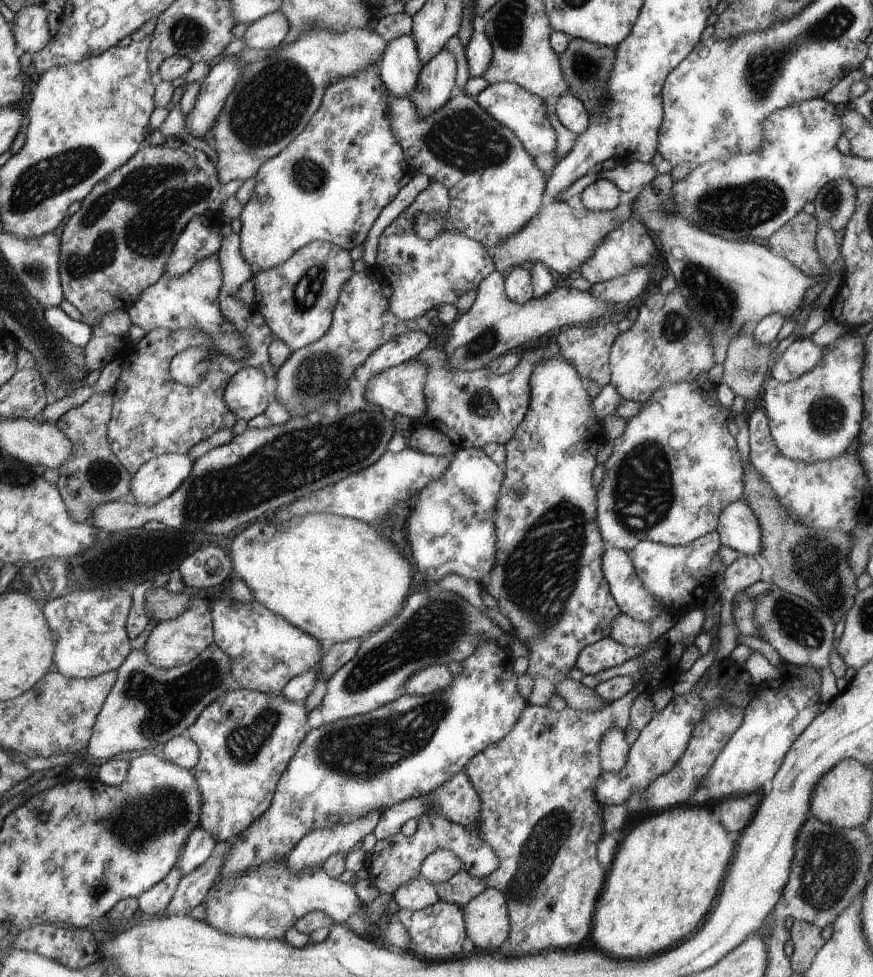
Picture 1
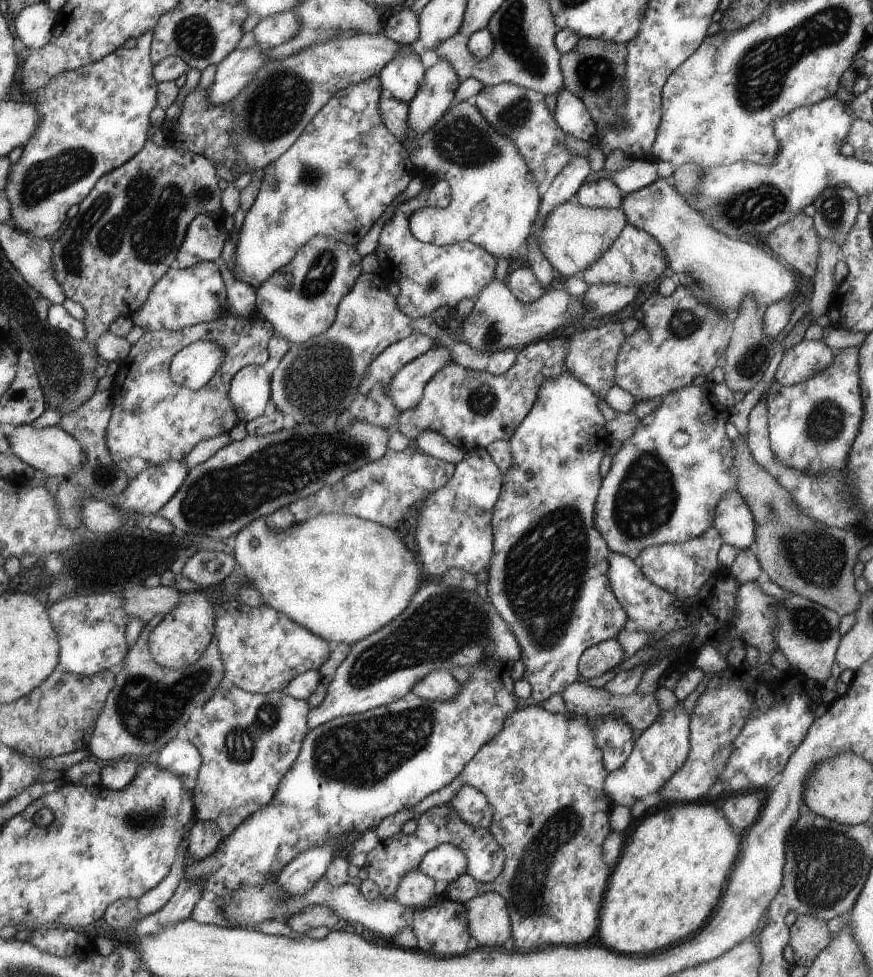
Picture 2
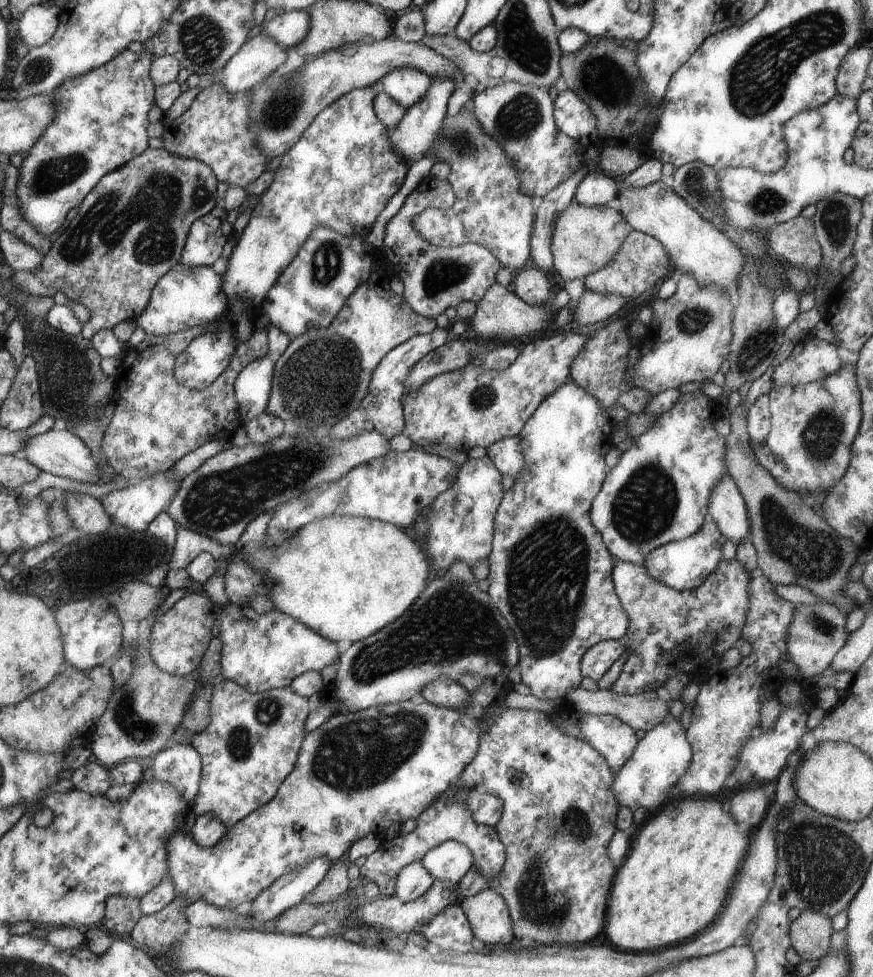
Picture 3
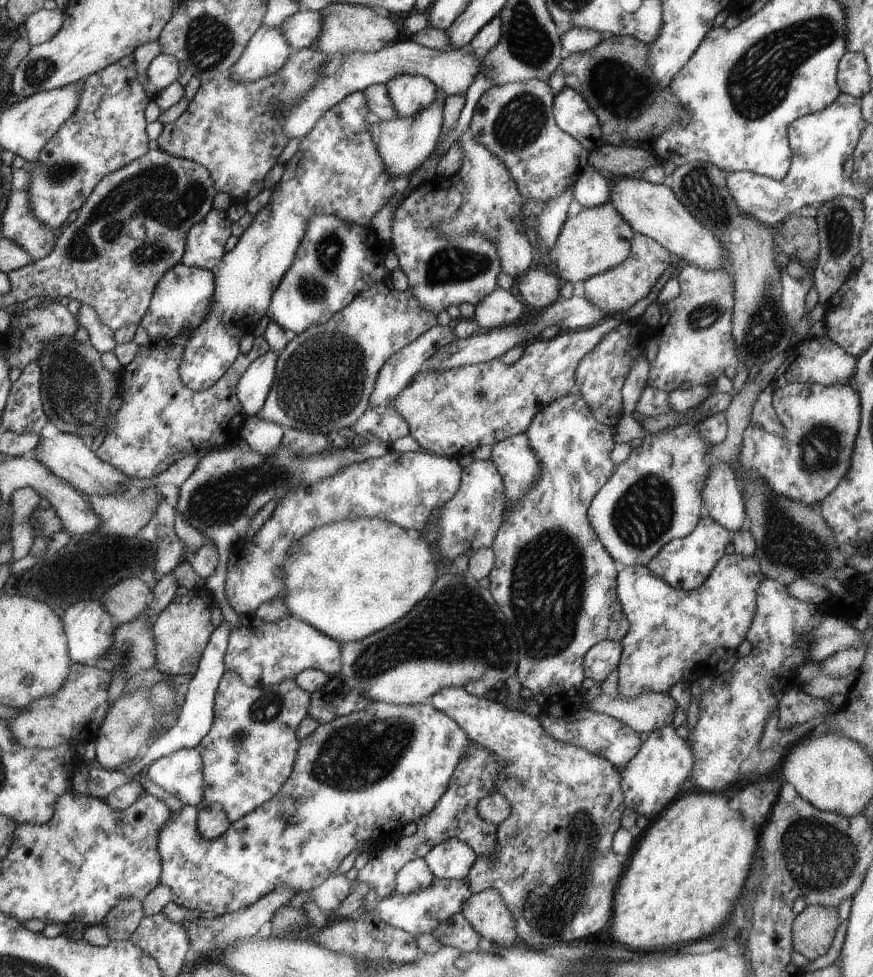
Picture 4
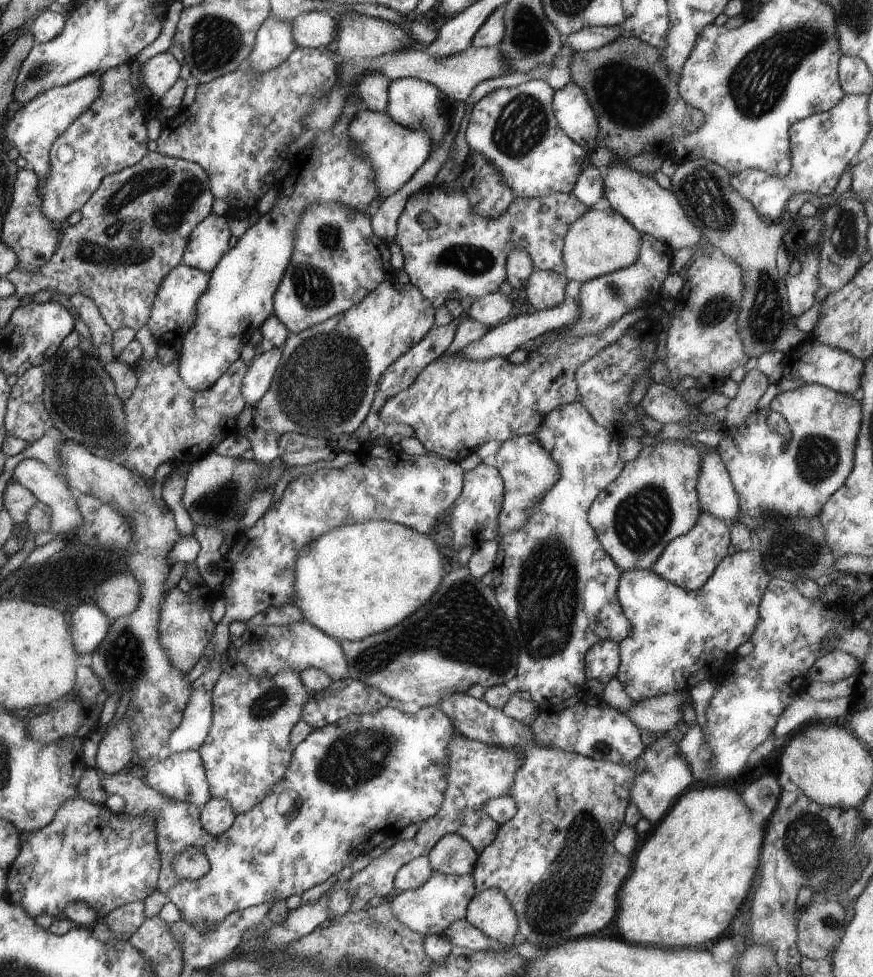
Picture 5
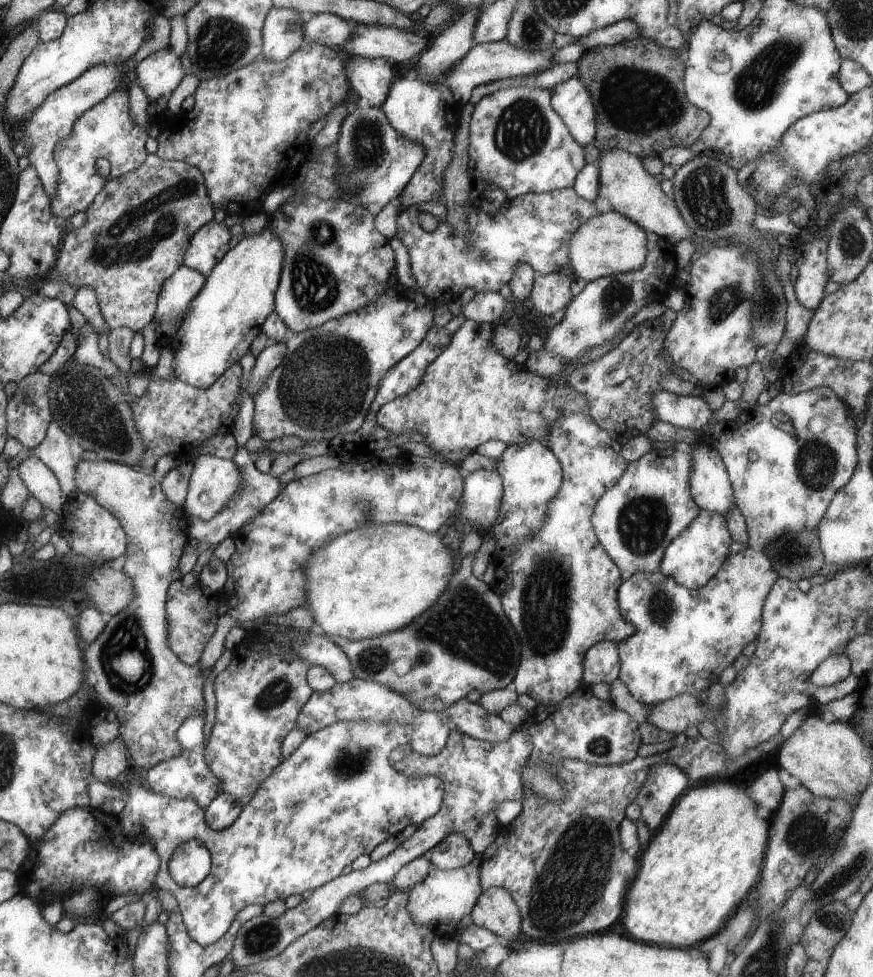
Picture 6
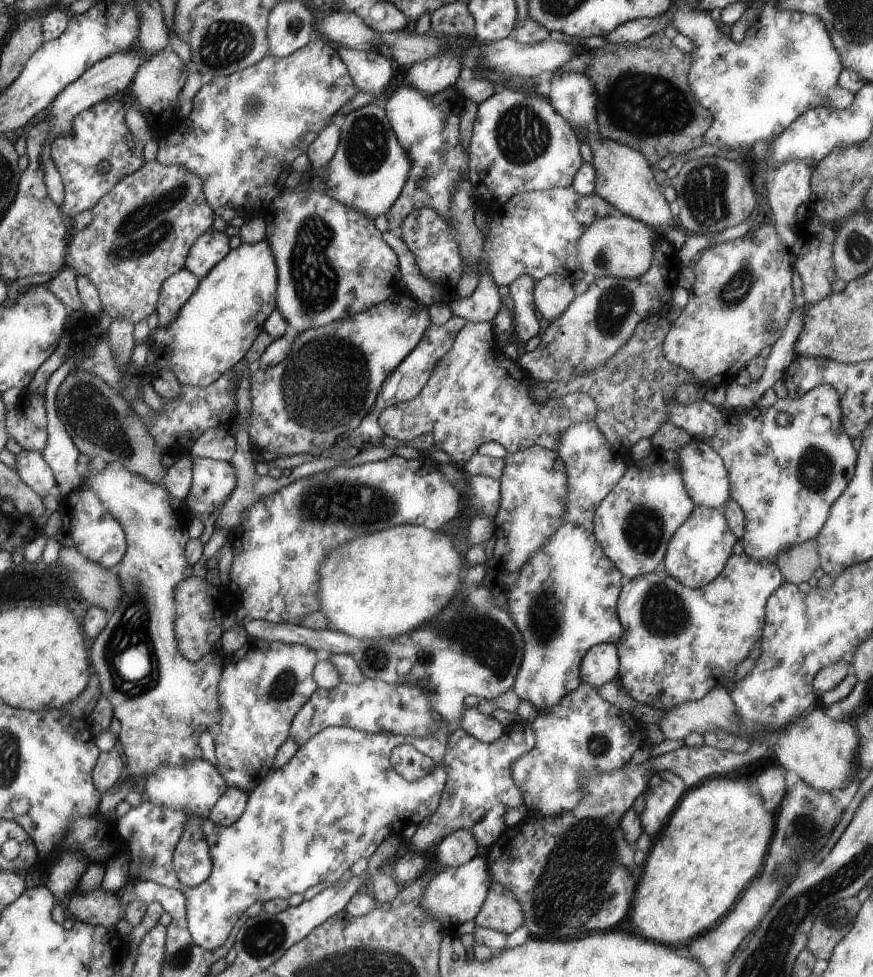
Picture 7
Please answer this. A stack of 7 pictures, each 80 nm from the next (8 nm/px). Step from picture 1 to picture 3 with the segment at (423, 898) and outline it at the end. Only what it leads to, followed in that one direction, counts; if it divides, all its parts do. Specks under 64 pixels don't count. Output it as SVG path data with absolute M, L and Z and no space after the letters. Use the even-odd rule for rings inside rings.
M421 861L411 862L398 874L395 894L404 902L422 897L435 884L435 878L425 869Z

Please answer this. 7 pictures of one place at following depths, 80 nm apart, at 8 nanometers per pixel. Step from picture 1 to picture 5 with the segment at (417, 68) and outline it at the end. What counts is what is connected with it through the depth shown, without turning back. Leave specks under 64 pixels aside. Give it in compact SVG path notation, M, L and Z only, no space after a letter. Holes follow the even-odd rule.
M402 77L391 81L385 113L402 126L418 131L430 131L434 148L437 149L447 135L448 121L442 118L445 101L444 94L436 85L414 77Z

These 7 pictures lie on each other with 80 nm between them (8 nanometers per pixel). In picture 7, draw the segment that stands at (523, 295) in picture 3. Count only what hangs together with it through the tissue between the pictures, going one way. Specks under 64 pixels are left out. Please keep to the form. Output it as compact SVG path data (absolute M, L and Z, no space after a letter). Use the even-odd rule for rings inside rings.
M548 275L535 282L535 308L546 320L554 321L577 297L573 281L562 275Z

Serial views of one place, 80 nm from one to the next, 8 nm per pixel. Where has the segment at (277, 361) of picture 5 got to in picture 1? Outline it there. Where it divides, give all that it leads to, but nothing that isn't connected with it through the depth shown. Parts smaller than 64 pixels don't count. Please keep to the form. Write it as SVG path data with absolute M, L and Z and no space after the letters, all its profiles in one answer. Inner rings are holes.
M244 367L228 381L223 397L238 419L248 422L267 409L266 379L262 368Z

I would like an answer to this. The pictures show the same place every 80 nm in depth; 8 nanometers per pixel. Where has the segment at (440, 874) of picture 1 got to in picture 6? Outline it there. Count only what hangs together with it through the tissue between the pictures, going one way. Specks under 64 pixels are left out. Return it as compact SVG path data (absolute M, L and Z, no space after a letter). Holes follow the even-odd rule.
M452 833L430 850L430 858L434 867L456 870L469 865L475 853L470 841L463 834Z

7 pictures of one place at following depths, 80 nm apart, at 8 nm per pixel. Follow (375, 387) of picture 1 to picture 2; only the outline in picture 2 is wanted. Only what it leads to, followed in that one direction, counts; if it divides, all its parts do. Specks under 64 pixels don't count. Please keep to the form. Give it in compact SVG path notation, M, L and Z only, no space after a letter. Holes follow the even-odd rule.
M436 346L396 373L387 387L387 393L401 412L413 409L423 395L425 384L450 363L454 363L451 350Z

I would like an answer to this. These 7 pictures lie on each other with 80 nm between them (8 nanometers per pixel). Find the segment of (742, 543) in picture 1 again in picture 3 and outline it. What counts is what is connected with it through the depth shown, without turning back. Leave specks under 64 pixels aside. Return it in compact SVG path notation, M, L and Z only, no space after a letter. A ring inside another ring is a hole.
M724 475L712 490L707 514L713 518L720 532L737 544L747 538L750 521L747 506L736 481Z

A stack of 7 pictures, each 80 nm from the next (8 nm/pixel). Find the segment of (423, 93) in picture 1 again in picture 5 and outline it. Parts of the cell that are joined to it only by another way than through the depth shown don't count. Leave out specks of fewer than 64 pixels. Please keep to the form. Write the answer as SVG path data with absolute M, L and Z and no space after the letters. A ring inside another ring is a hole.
M360 110L347 132L351 136L351 149L356 155L370 159L376 170L376 182L382 191L382 200L392 196L411 180L429 159L434 148L430 131L418 131L398 124L385 112Z

